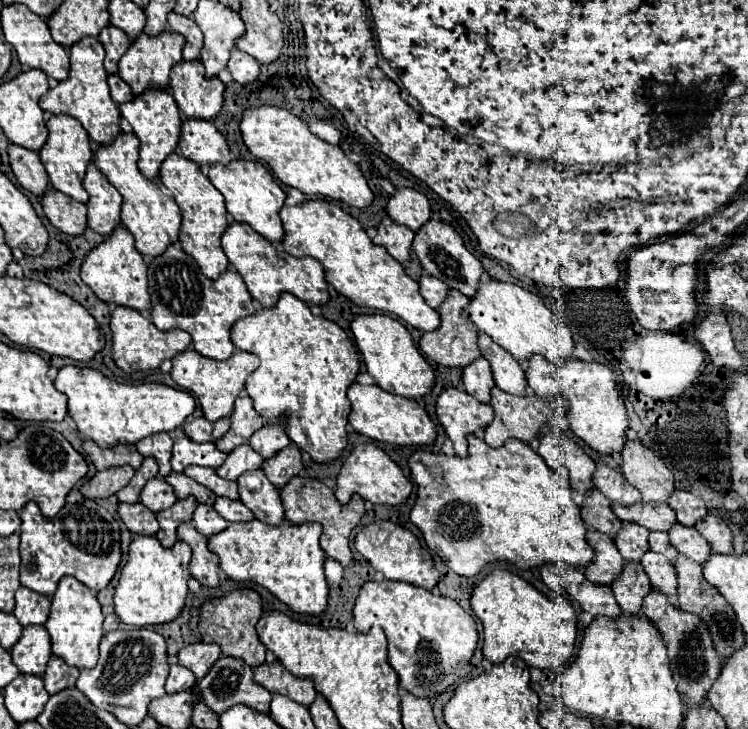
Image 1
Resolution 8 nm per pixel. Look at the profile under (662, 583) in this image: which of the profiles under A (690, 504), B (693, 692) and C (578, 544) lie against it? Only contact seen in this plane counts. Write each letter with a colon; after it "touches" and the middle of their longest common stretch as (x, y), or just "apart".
A: apart
B: touches (660, 590)
C: apart

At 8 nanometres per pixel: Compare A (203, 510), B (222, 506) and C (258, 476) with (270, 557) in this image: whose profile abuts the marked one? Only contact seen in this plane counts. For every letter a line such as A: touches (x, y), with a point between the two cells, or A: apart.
A: touches (219, 532)
B: touches (241, 521)
C: touches (268, 523)

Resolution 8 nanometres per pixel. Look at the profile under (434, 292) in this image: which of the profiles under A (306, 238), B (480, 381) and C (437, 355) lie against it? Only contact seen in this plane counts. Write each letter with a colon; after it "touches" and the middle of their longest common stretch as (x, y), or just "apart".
A: touches (423, 297)
B: apart
C: touches (444, 298)

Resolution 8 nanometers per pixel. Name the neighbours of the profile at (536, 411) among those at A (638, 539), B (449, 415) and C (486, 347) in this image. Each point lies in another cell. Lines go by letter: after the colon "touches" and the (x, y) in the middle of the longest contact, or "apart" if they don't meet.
A: apart
B: touches (492, 417)
C: touches (509, 392)

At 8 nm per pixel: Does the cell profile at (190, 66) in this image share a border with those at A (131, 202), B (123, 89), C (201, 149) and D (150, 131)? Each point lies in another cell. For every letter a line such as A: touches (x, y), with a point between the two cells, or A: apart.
A: apart
B: apart
C: touches (198, 118)
D: touches (177, 106)

